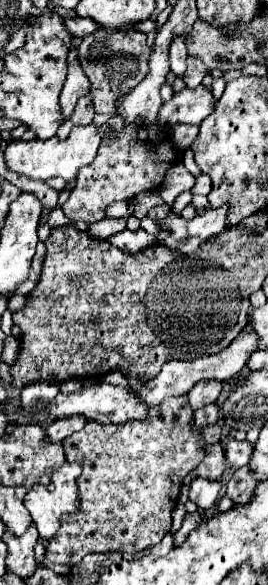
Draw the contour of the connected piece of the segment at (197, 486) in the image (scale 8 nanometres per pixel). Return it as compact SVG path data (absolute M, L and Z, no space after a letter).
M199 477L191 481L189 499L195 501L199 509L213 507L219 495L221 495L221 483L219 481L205 481L205 479L199 479Z

